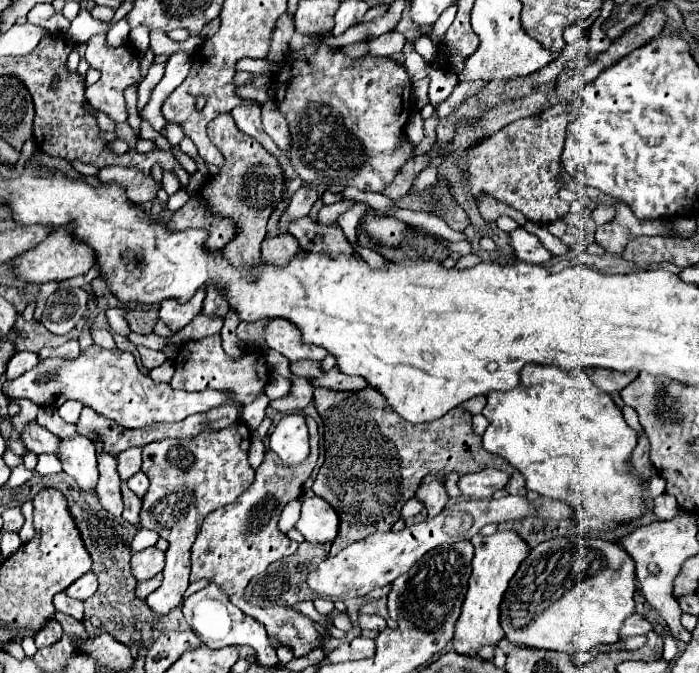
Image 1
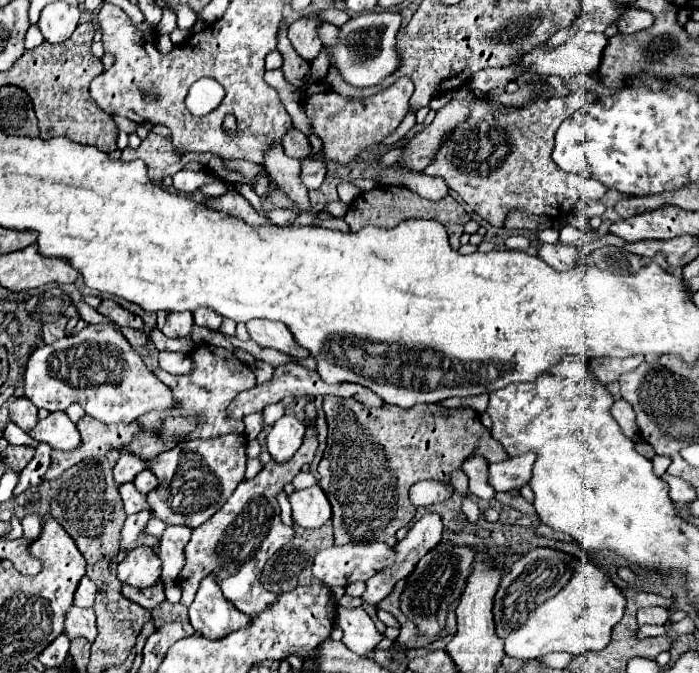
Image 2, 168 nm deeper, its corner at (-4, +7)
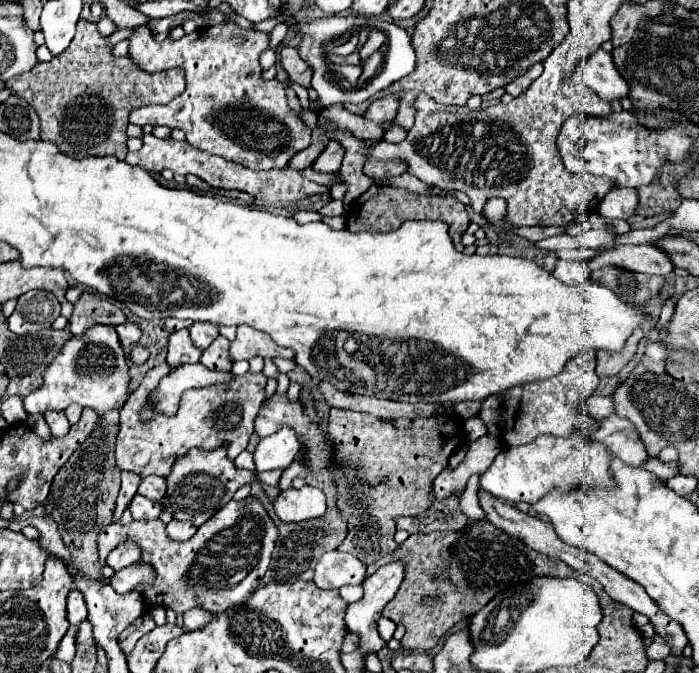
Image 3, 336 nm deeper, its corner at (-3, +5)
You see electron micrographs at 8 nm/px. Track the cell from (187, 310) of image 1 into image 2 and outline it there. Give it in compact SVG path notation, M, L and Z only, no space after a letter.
M181 311L181 313L169 313L167 323L163 327L163 333L171 339L175 337L187 337L193 327L193 313L191 311Z

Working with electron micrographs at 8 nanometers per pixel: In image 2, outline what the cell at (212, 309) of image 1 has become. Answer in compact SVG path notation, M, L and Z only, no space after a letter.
M199 307L193 313L193 317L195 317L195 323L197 325L209 327L209 329L219 329L221 327L221 321L223 321L223 317L221 315L215 315L215 311L209 309L209 307Z

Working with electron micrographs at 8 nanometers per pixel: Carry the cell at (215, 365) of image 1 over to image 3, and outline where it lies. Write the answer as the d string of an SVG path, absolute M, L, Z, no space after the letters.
M168 365L152 367L140 387L130 395L126 405L120 411L120 431L116 439L116 463L122 471L136 473L140 477L160 475L168 477L168 467L172 461L184 457L190 449L212 451L226 445L226 457L234 459L248 445L250 435L254 433L254 417L258 415L260 405L264 403L264 373L246 373L236 377L226 385L206 387L206 389L188 389L182 393L180 411L174 417L156 417L154 421L142 423L138 413L148 401L148 393L158 385L158 381L170 371Z

